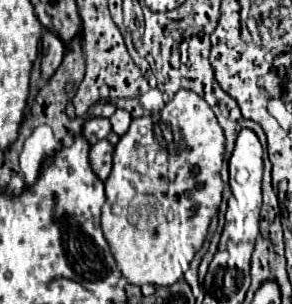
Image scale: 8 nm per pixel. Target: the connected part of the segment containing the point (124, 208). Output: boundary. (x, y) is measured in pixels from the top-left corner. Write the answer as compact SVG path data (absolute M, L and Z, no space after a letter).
M181 89L175 93L165 107L149 117L137 117L131 127L121 135L115 145L113 169L105 181L107 201L101 209L103 235L109 241L111 253L119 265L121 275L133 285L173 285L185 273L185 265L191 263L195 253L201 249L211 217L217 213L221 203L221 163L225 153L225 135L217 123L215 113L207 101L189 91Z

